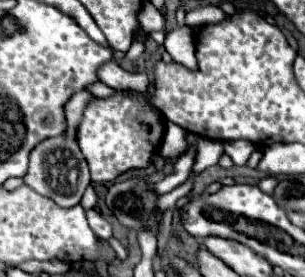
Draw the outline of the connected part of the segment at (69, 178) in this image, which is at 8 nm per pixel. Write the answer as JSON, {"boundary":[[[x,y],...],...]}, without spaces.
{"boundary":[[[76,92],[68,106],[66,106],[66,120],[68,120],[68,128],[62,136],[56,138],[48,138],[44,142],[40,142],[36,146],[36,150],[32,150],[30,154],[30,168],[24,176],[24,182],[34,188],[38,194],[44,194],[48,198],[52,198],[58,206],[76,206],[84,194],[84,190],[90,184],[90,170],[88,170],[88,162],[84,158],[84,154],[80,152],[80,146],[76,142],[76,130],[80,126],[80,118],[84,118],[84,110],[88,106],[88,102],[92,102],[94,96],[90,92]]]}

